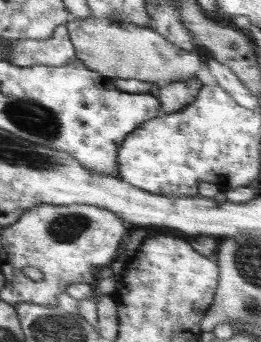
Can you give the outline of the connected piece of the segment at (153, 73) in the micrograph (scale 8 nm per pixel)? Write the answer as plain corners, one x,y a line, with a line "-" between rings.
90,16
85,20
68,20
66,27
75,48
76,58
79,58
89,70
97,71
103,77
112,80
132,78
160,85
192,80
196,78
195,72
204,63
196,50
185,51
185,48
177,47
176,43
148,26
140,27
133,23
113,21
107,17

